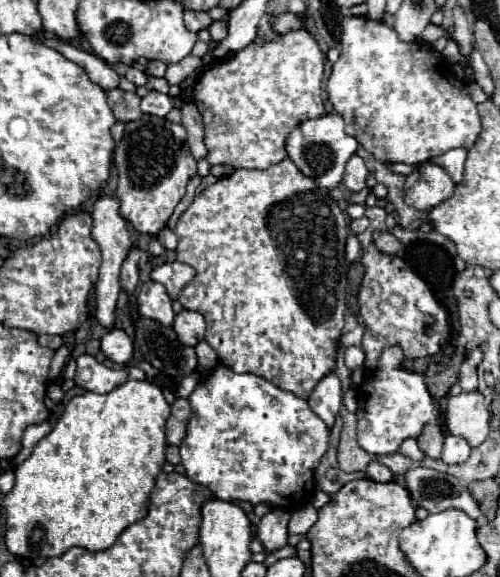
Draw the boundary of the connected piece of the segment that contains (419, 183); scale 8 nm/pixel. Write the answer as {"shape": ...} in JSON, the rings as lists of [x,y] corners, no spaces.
{"shape":[[[420,163],[408,177],[404,185],[404,201],[420,211],[430,211],[440,201],[452,195],[454,183],[450,175],[436,163]]]}

